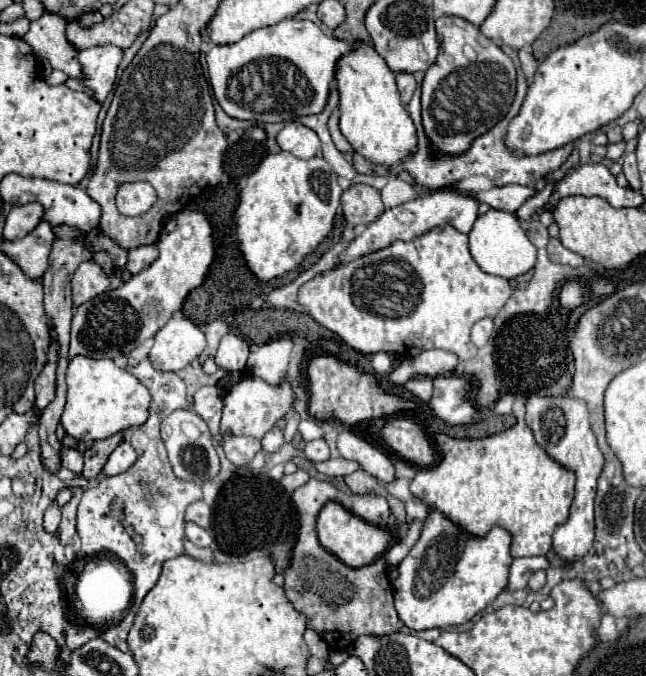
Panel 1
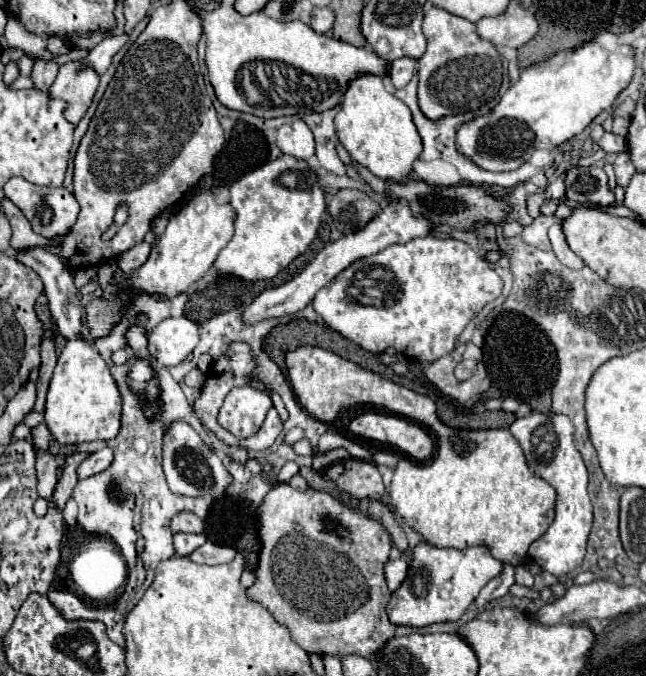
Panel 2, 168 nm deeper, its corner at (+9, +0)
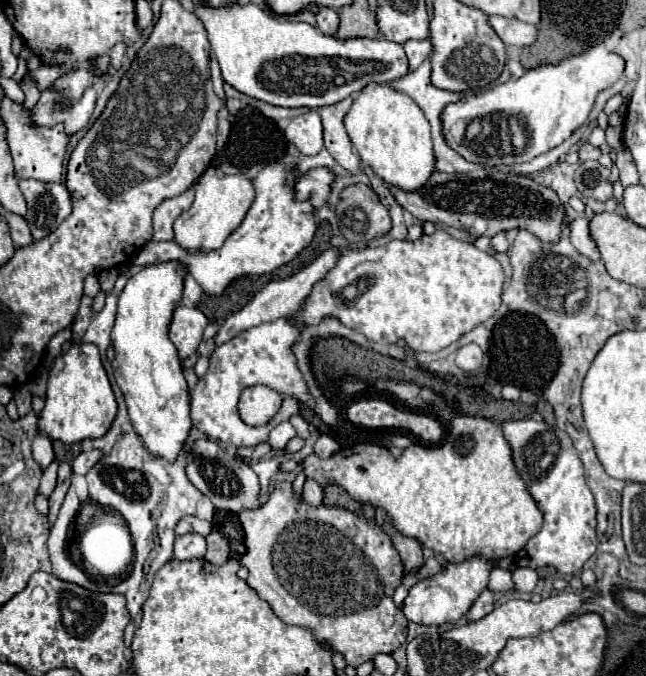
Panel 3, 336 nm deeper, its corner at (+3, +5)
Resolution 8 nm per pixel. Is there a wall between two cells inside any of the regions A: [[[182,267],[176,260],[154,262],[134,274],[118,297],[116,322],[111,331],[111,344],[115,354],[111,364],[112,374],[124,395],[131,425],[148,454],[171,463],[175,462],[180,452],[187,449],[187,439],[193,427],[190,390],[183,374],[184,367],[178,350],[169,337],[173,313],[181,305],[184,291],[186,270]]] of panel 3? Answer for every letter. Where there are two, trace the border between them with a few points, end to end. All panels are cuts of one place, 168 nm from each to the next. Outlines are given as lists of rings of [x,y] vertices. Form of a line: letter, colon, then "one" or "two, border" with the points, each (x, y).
A: one

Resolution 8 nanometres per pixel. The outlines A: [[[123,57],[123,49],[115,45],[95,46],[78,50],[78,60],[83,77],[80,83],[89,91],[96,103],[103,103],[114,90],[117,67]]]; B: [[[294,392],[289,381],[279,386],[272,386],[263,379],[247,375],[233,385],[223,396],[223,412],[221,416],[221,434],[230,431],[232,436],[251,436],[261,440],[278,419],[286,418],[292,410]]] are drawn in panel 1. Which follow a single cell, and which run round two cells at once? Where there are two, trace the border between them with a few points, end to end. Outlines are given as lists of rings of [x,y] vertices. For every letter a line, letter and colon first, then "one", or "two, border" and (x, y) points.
A: one
B: one

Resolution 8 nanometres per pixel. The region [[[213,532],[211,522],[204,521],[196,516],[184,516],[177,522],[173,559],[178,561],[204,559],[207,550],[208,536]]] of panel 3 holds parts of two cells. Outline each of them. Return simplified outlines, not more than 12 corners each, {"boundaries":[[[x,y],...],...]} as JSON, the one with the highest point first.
{"boundaries":[[[184,516],[177,522],[175,537],[186,534],[208,536],[211,522],[196,516]],[[201,534],[175,537],[173,559],[204,559]]]}

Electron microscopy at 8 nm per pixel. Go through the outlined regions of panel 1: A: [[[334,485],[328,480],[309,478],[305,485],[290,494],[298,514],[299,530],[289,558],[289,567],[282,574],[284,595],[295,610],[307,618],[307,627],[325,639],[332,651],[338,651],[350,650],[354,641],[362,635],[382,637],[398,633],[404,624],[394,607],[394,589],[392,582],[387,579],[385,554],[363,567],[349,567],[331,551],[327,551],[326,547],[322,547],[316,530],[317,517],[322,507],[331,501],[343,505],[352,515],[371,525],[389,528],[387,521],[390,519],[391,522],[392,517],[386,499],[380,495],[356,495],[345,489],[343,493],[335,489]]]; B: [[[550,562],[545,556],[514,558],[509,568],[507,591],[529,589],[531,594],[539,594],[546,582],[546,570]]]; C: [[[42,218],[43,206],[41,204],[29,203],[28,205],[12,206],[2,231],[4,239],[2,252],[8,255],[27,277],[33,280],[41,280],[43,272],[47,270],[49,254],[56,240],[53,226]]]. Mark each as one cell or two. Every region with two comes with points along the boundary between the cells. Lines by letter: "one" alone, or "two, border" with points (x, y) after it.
A: one
B: two, border (545, 570), (536, 570), (527, 579), (528, 588)
C: two, border (42, 220), (21, 238), (4, 241)

